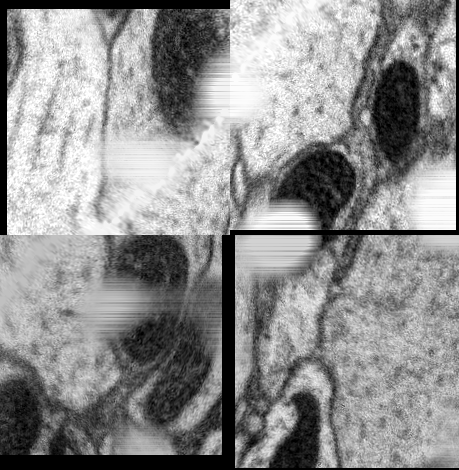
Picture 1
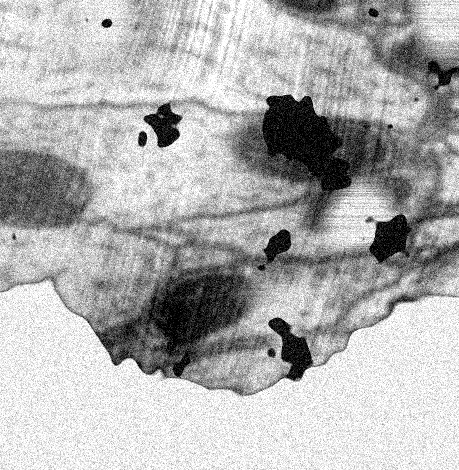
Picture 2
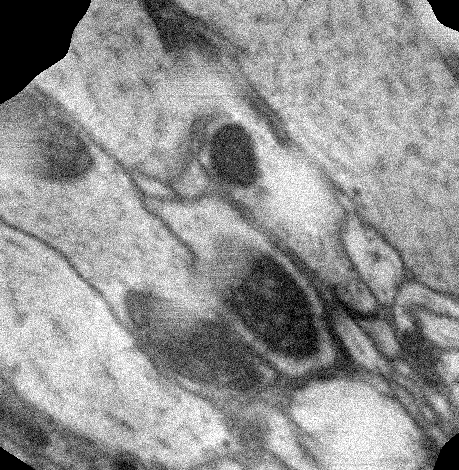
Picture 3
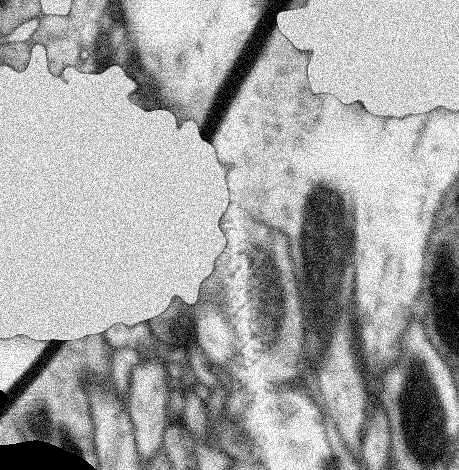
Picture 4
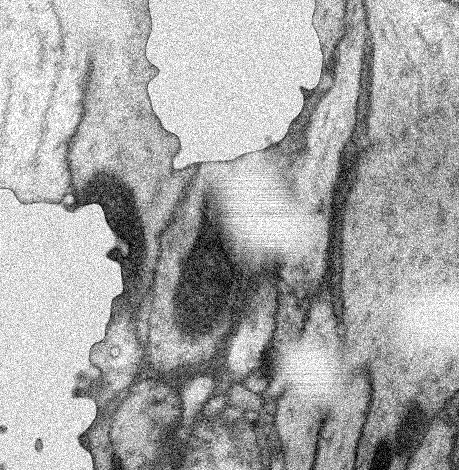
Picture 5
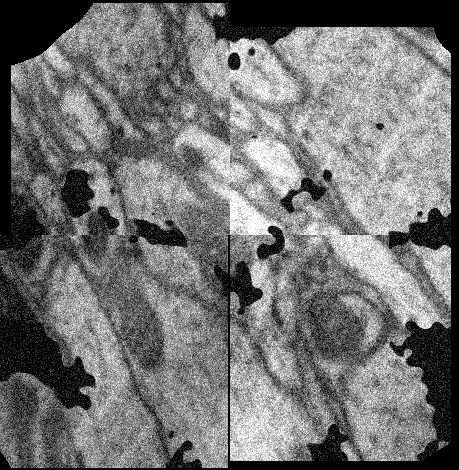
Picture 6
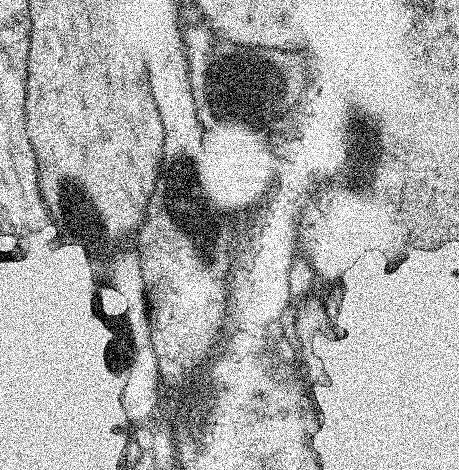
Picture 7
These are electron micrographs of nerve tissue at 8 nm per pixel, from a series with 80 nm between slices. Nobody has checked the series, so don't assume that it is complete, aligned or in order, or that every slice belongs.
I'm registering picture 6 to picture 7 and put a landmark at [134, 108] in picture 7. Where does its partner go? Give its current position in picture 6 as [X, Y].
[253, 391]

